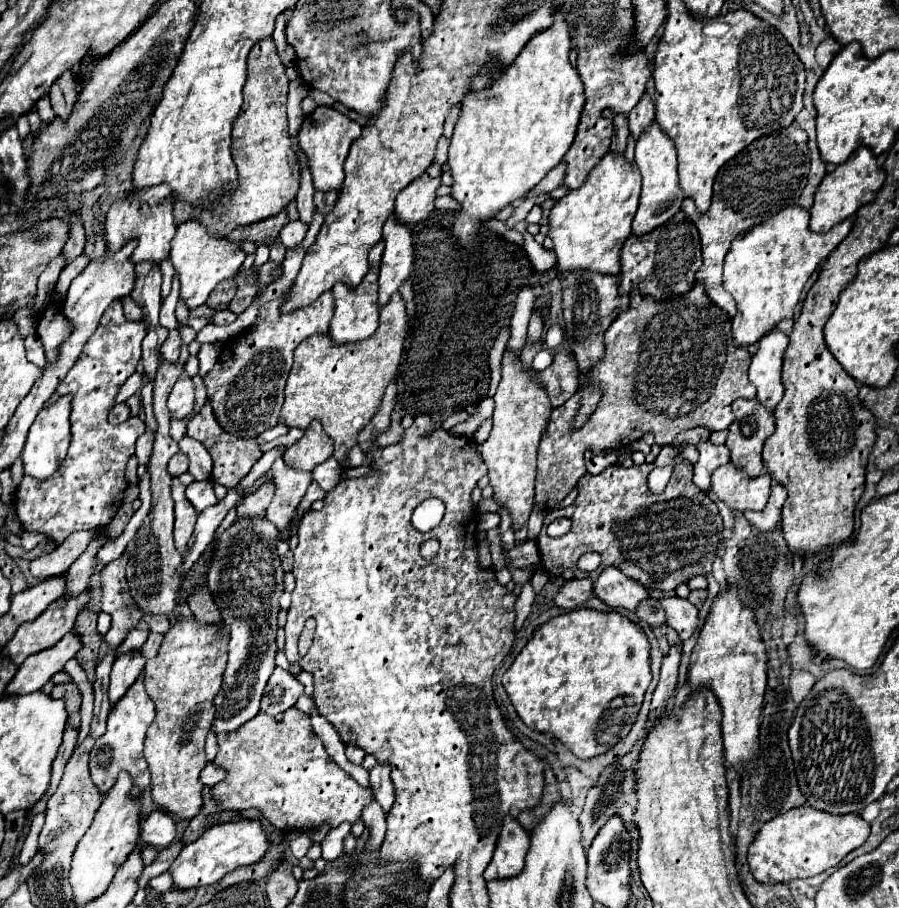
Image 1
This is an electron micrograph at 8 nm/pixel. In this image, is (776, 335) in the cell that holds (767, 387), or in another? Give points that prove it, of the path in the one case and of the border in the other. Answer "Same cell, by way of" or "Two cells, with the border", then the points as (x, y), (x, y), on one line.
Same cell, by way of (767, 379), (766, 361)

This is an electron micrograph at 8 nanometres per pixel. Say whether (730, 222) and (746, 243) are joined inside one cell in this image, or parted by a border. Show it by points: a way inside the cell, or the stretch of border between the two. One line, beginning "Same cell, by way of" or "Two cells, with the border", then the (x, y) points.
Two cells, with the border (732, 296), (723, 286), (723, 264), (732, 241), (738, 235), (749, 231), (752, 227), (763, 223), (766, 219), (771, 219), (776, 213), (788, 208)

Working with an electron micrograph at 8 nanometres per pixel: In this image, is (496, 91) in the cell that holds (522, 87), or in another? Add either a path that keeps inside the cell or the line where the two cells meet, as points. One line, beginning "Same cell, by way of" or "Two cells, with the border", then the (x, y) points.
Same cell, by way of (509, 90)

